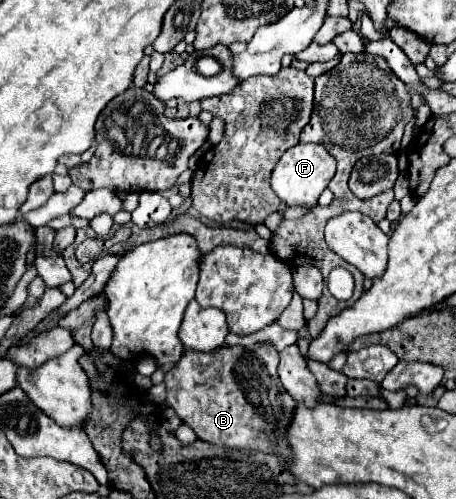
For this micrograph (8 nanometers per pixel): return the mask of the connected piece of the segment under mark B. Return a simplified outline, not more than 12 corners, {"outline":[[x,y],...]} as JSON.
{"outline":[[273,345],[183,353],[167,399],[197,439],[291,461]]}

